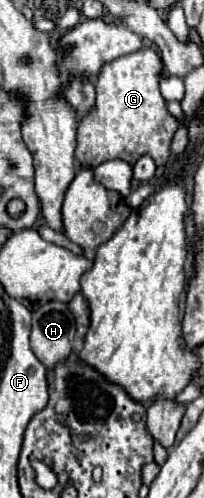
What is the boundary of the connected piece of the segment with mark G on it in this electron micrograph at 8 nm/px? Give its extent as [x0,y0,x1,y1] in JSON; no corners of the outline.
[75,47,177,167]

